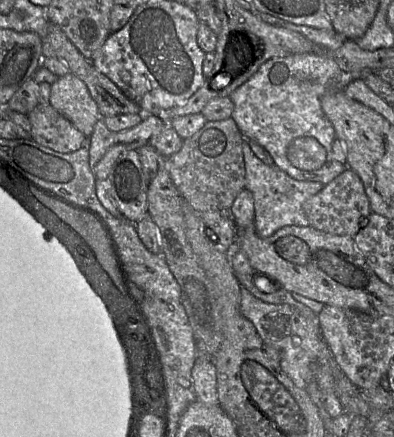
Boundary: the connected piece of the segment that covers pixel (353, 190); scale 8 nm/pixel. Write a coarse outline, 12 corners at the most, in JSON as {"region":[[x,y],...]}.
{"region":[[349,167],[308,198],[309,226],[352,238],[372,213]]}

